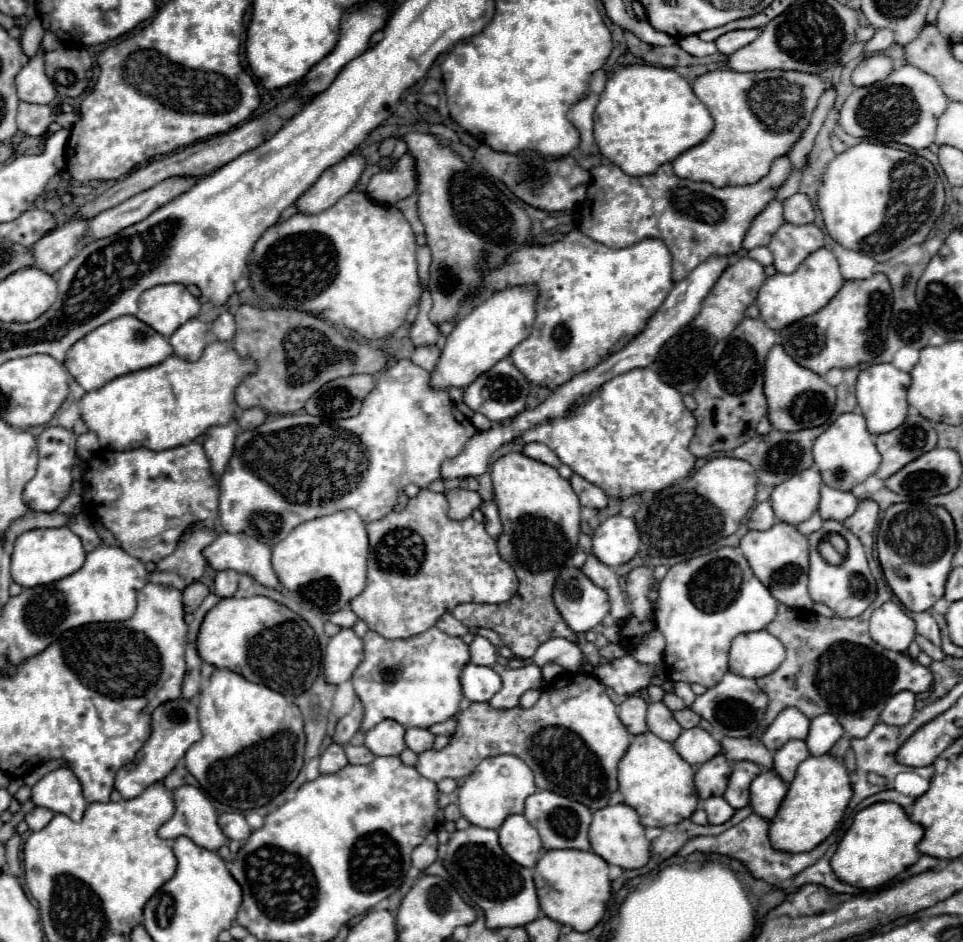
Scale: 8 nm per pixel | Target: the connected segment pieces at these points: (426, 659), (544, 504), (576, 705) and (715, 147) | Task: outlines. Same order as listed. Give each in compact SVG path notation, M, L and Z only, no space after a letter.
M436 626L406 640L388 640L376 632L366 632L364 662L358 666L358 670L352 676L356 696L364 704L362 732L368 732L370 728L374 728L376 724L388 718L400 722L404 728L410 728L410 726L430 728L432 724L454 718L462 700L462 688L460 688L458 678L460 678L462 668L468 664L468 660L470 660L468 646L460 638L446 636L446 632L440 632Z
M520 452L506 454L494 462L492 482L494 482L494 500L498 504L498 512L502 520L502 534L498 536L498 550L500 550L500 556L514 566L514 572L518 574L518 580L520 580L520 588L518 588L518 594L504 604L474 604L474 602L458 604L452 610L452 616L456 620L462 620L462 624L466 624L468 628L476 626L476 628L494 630L502 638L504 646L508 646L514 652L514 656L524 658L524 660L532 658L536 648L554 636L562 636L578 644L578 636L564 624L562 616L558 614L552 602L554 580L560 568L566 564L566 560L576 552L576 544L578 544L578 534L580 534L578 496L574 494L570 482L560 478L556 468L542 464L538 460L532 460Z
M564 674L556 678L548 688L542 690L540 700L532 708L510 708L496 710L488 702L474 702L466 710L456 714L456 732L450 738L450 744L442 750L426 750L418 756L418 772L432 782L440 782L444 778L464 778L468 776L484 758L512 754L524 760L534 772L536 786L540 790L558 792L570 800L578 800L586 804L590 810L600 810L608 804L612 792L618 790L616 782L616 766L624 752L630 746L630 734L616 714L614 702L606 694L606 686L592 674Z
M712 70L696 78L694 94L714 118L712 134L698 146L680 154L672 166L680 178L722 186L756 184L770 172L774 160L790 152L808 128L814 108L826 80L818 74L766 70L766 72L732 72Z

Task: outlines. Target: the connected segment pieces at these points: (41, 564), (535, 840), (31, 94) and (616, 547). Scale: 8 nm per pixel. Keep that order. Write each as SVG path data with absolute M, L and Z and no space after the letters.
M68 526L34 528L30 532L20 534L14 542L12 580L24 588L44 586L74 574L78 568L82 568L84 560L86 560L86 550L82 546L82 540Z
M514 814L504 820L504 824L498 830L500 836L500 846L502 850L516 862L526 868L536 866L538 856L540 856L540 836L538 830L532 828L524 816Z
M42 48L16 76L16 88L18 88L18 98L24 102L34 102L34 104L50 104L56 96L52 80L44 72L44 52Z
M610 516L592 534L592 554L606 566L620 566L634 558L640 536L632 518Z

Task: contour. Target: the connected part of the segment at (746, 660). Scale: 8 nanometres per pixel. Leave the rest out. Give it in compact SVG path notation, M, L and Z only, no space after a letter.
M768 630L740 634L732 640L730 672L744 678L762 678L772 674L784 660L782 642Z

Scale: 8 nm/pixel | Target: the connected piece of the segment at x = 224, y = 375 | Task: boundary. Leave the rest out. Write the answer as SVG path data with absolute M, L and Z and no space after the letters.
M212 342L196 362L168 356L154 368L144 368L118 376L78 400L78 410L90 432L98 436L102 448L166 450L188 444L208 428L234 418L234 390L240 380L254 372L252 360L242 360L228 342Z

